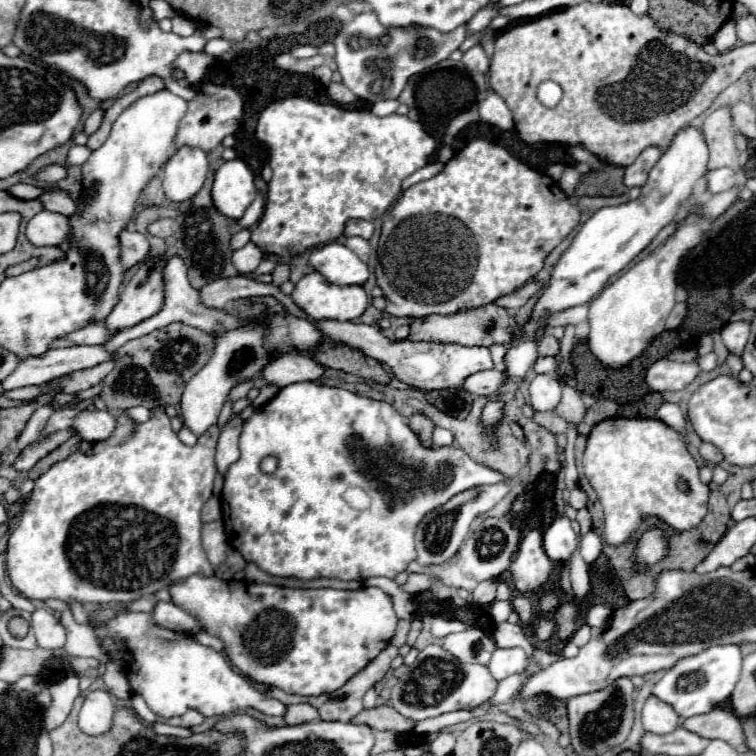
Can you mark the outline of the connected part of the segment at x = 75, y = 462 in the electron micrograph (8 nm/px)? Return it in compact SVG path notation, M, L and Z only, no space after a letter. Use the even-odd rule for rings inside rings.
M154 408L154 416L144 422L144 424L136 424L134 420L130 420L126 414L118 416L118 426L116 432L106 440L106 442L98 442L94 444L94 454L80 454L74 452L72 456L68 456L68 460L62 460L60 464L54 464L46 474L42 474L36 484L34 484L34 494L32 500L22 516L22 522L18 524L18 528L12 532L10 536L10 544L6 550L6 566L8 566L8 576L14 584L14 588L32 600L46 600L46 598L58 598L62 602L68 600L78 600L78 602L98 602L98 604L126 604L132 600L138 600L142 596L150 596L158 590L162 590L164 586L170 586L176 580L184 580L192 574L202 574L202 576L212 576L214 568L206 558L206 552L202 548L200 542L200 528L202 528L202 520L200 520L200 510L204 506L204 502L212 496L212 484L214 484L214 476L216 476L216 466L214 466L214 450L216 450L216 440L220 434L220 426L210 426L196 442L196 446L186 446L178 440L176 432L170 426L170 418L166 416L164 408ZM122 510L132 510L132 520L124 520L124 512Z

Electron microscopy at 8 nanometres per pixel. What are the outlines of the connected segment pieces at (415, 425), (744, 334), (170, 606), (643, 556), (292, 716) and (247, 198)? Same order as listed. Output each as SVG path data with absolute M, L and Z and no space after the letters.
M412 414L412 416L408 418L408 424L410 424L410 428L420 436L420 440L422 440L426 446L432 444L434 422L432 422L428 416L424 416L424 414Z
M730 322L722 330L722 340L724 340L728 350L734 350L736 354L742 354L744 346L748 342L748 334L750 334L750 324L748 322Z
M156 602L154 616L156 624L164 624L164 628L172 628L174 632L196 634L204 630L200 622L172 602Z
M658 528L641 533L640 542L636 546L636 562L640 566L654 564L662 560L666 554L668 554L668 544L666 544L664 534Z
M292 704L286 708L286 714L284 714L284 722L288 726L304 724L304 722L316 722L318 718L320 718L320 714L310 704Z
M242 160L224 162L216 170L212 200L216 208L220 208L220 214L238 220L244 216L246 208L252 204L254 198L256 198L254 176Z

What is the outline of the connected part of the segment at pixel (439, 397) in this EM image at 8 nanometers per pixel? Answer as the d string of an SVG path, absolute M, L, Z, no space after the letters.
M448 388L448 390L432 390L426 394L428 402L440 408L442 412L454 416L454 418L466 418L472 408L474 396L470 392L464 392L462 388Z

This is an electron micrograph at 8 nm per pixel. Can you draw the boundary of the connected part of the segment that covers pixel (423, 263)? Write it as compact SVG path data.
M472 138L454 158L450 158L446 162L442 172L438 172L430 180L418 182L412 188L404 190L402 196L398 198L398 202L394 204L394 208L384 218L380 244L378 244L376 280L378 280L378 286L382 288L384 298L388 302L386 312L390 316L416 318L416 316L430 316L430 314L452 314L452 312L458 312L458 310L464 310L464 308L476 308L476 306L490 304L498 296L510 294L510 292L518 290L520 286L524 286L530 278L534 278L540 272L540 268L544 264L544 258L578 226L578 222L580 222L578 206L568 202L566 194L560 190L560 186L550 176L546 176L542 172L536 172L534 168L526 166L524 162L514 158L506 148L502 148L498 144L492 144L492 142L482 140L482 138Z

